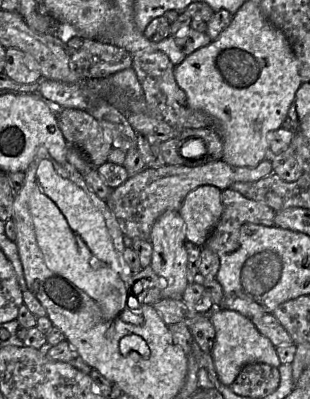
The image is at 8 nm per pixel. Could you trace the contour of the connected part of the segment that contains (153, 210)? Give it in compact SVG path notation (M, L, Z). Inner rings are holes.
M222 159L196 166L146 167L140 173L130 176L123 184L114 188L106 200L106 205L114 214L119 228L125 236L149 241L155 221L166 211L178 212L185 196L193 189L203 185L211 185L223 191L235 182L258 181L272 174L272 163L268 159L264 159L254 167L233 166Z

